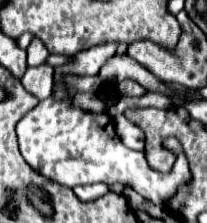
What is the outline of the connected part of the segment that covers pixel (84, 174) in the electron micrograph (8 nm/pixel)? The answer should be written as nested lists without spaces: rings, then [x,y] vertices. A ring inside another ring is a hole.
[[[50,97],[46,101],[40,101],[30,113],[22,117],[16,127],[16,133],[20,153],[26,163],[44,177],[66,187],[86,183],[120,183],[132,187],[144,199],[162,205],[170,197],[174,197],[190,177],[188,161],[182,155],[180,165],[174,165],[168,173],[160,173],[148,165],[142,151],[132,151],[120,141],[114,131],[114,121],[106,113],[84,113],[80,109],[74,109],[70,99],[54,101]]]

